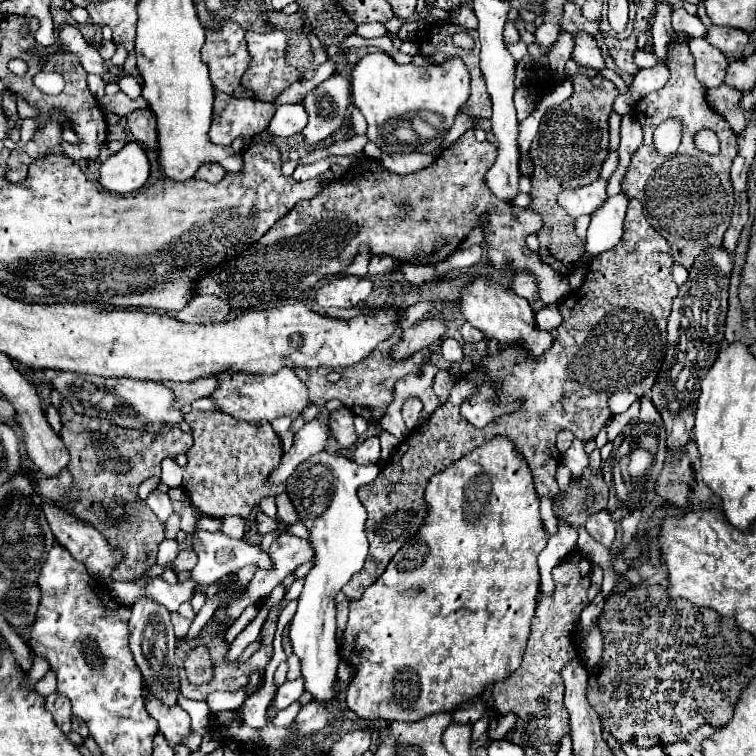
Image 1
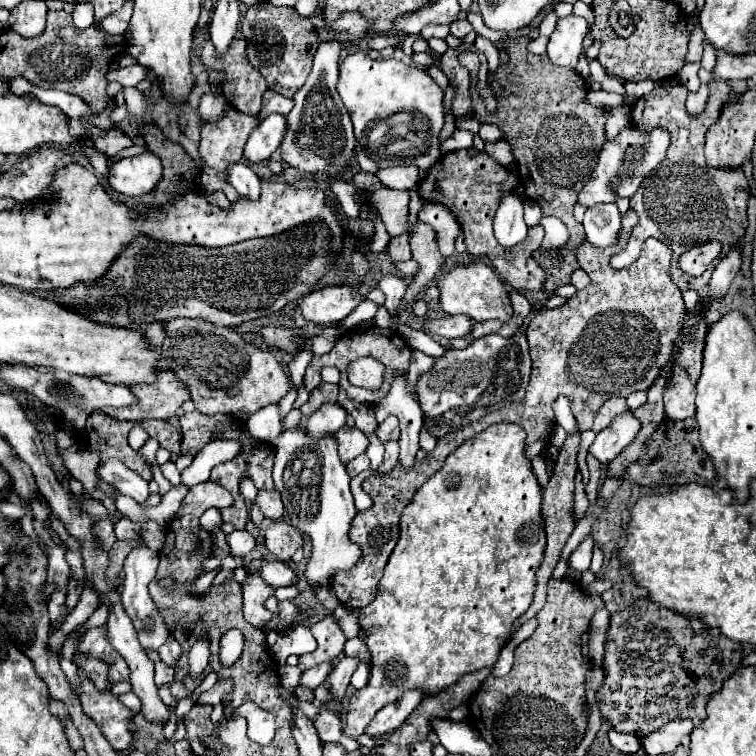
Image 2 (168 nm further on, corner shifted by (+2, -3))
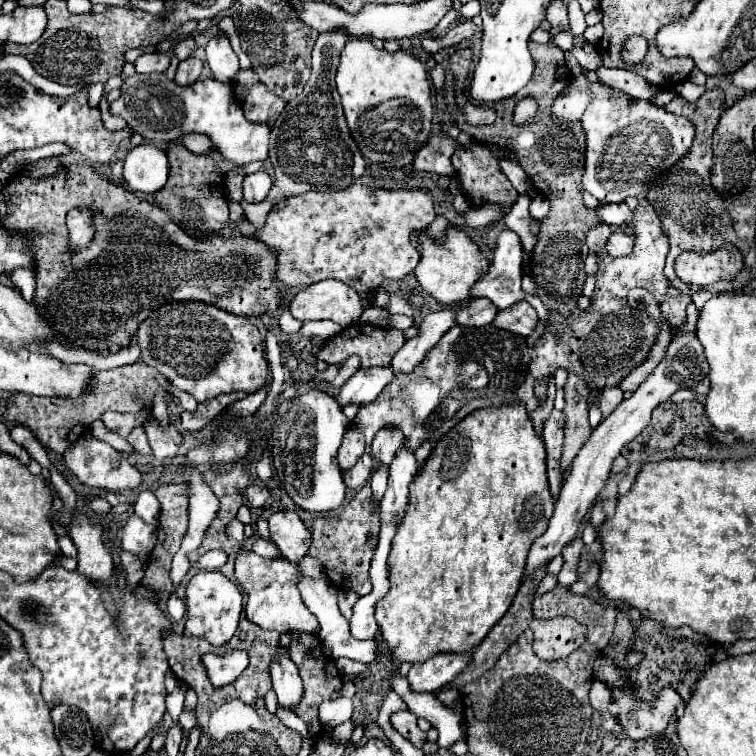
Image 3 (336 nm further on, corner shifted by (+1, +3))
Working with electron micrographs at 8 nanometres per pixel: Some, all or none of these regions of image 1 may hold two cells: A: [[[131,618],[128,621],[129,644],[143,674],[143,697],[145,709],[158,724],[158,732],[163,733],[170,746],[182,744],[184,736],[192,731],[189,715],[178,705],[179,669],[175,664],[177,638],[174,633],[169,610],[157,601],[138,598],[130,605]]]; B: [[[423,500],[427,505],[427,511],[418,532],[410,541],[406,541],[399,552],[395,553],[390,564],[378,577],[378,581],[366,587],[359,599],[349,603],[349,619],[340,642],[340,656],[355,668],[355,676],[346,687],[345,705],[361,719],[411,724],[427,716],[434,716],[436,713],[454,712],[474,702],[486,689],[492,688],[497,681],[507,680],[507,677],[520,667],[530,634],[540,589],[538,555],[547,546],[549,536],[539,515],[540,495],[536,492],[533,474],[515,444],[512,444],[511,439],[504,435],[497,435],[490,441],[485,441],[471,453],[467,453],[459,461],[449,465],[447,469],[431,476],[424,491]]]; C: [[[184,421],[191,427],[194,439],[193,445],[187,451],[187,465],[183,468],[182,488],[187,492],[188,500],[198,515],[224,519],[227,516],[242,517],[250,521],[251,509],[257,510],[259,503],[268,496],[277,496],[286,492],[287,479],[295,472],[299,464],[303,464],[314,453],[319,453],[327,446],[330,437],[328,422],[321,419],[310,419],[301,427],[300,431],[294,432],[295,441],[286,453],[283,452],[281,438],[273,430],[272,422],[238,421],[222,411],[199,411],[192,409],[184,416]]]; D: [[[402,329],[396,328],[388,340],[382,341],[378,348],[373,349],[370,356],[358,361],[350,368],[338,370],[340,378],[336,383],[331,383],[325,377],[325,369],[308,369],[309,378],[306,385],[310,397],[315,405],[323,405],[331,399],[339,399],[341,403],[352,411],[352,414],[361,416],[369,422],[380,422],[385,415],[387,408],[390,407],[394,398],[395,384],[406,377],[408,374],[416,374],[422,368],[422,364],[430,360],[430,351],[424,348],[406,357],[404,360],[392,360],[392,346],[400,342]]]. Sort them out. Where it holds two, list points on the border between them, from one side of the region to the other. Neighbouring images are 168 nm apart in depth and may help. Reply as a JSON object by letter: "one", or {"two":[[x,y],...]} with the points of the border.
{"A":{"two":[[144,684],[154,696],[165,704],[177,704]]},"B":"one","C":{"two":[[284,453],[280,458],[278,466],[267,478],[272,484],[282,483],[284,485]]},"D":"one"}

